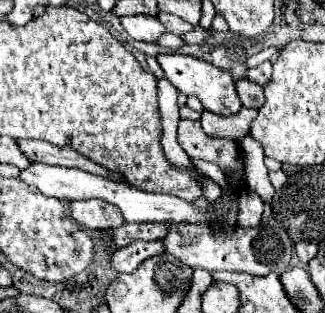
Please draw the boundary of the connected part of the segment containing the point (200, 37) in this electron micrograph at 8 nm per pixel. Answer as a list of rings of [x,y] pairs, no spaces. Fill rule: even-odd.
[[[194,26],[190,32],[182,34],[182,40],[184,40],[186,44],[202,44],[206,38],[208,38],[208,30],[204,30],[204,28],[200,28],[200,26]]]

